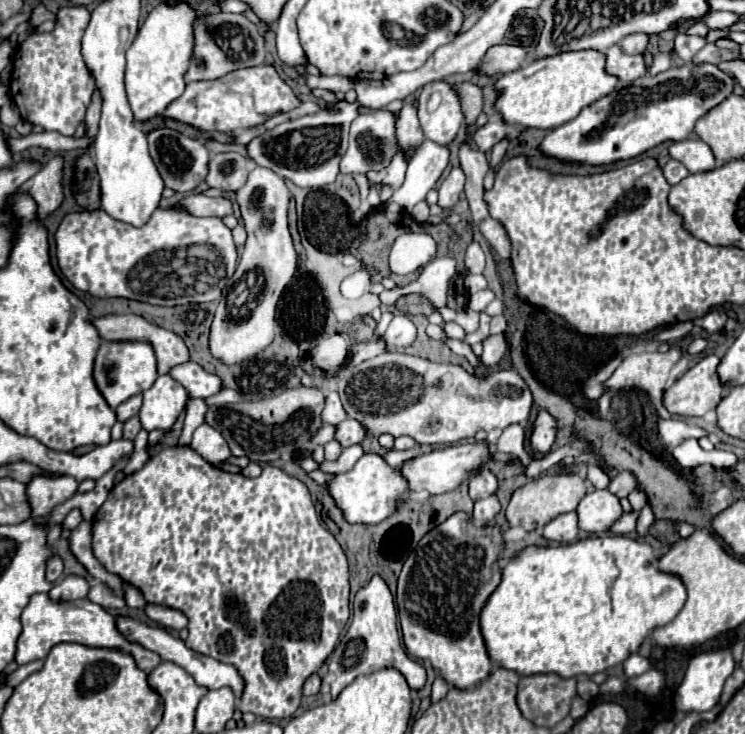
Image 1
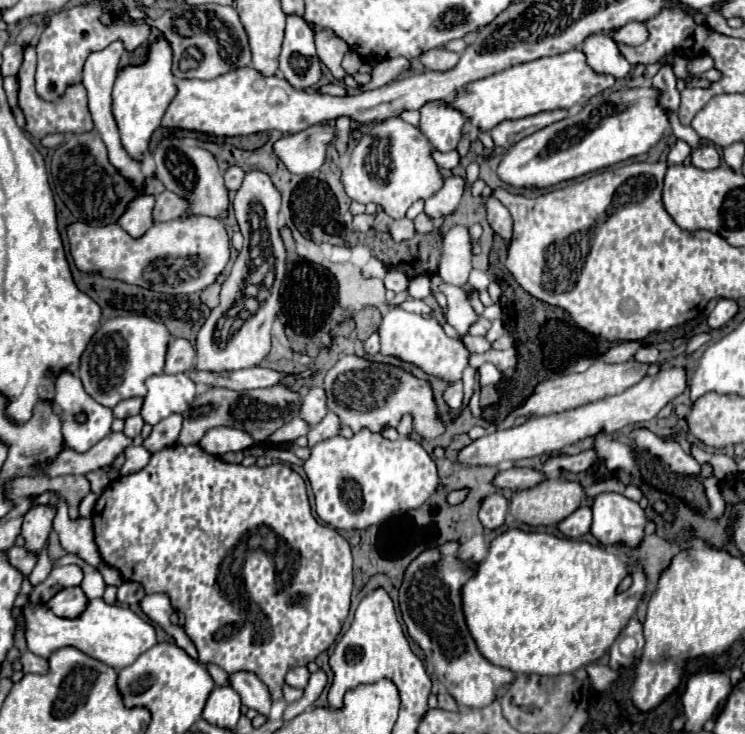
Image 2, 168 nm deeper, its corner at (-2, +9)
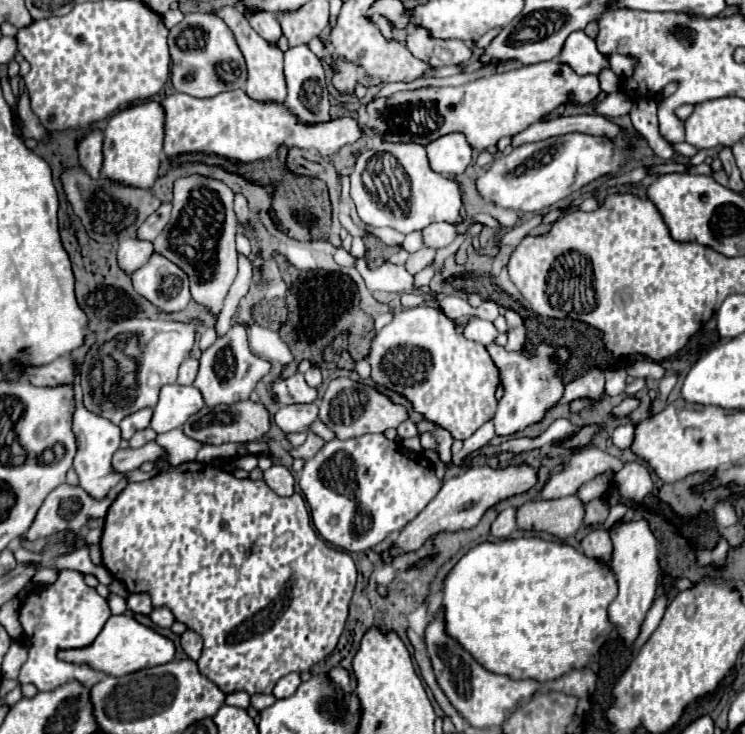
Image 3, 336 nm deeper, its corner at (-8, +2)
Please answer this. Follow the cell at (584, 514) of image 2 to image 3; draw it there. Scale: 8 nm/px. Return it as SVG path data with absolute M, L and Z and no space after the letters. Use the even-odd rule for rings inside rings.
M602 527L590 531L590 533L582 539L582 551L584 551L586 557L606 559L606 563L610 563L610 553L612 553L610 535L608 535Z

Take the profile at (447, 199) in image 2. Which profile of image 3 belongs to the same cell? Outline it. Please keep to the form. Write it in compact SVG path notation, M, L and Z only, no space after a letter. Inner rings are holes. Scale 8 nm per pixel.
M432 223L422 231L424 247L430 247L430 249L448 247L456 237L458 237L458 229L450 223Z

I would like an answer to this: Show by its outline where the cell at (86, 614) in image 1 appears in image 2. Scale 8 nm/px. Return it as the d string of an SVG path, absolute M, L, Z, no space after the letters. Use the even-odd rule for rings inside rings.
M102 598L88 600L88 606L84 608L84 614L80 614L80 618L56 618L56 614L52 614L52 610L48 610L48 606L44 604L26 604L24 618L26 646L28 650L32 650L32 654L42 658L48 658L62 646L74 646L84 654L98 658L100 662L122 670L156 644L156 632L148 622L136 616L130 608L106 604Z

